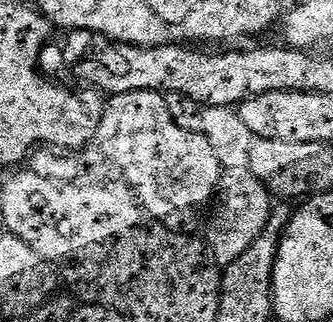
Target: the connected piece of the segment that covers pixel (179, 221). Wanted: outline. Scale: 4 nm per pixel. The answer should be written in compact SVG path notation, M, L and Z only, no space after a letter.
M131 91L130 93L122 93L121 95L111 96L107 100L104 108L104 116L101 124L96 127L95 142L100 143L98 149L100 155L111 156L116 162L120 163L120 167L129 171L131 178L135 180L136 186L140 187L140 202L144 204L144 208L155 217L159 223L165 223L172 231L182 231L185 233L196 233L201 230L202 224L206 219L206 212L209 210L210 204L213 202L214 196L217 194L218 188L221 186L222 168L218 161L218 156L214 153L214 148L211 147L210 141L206 141L206 137L198 132L191 132L187 129L182 129L181 126L174 121L170 115L170 109L167 108L165 96L159 91Z

